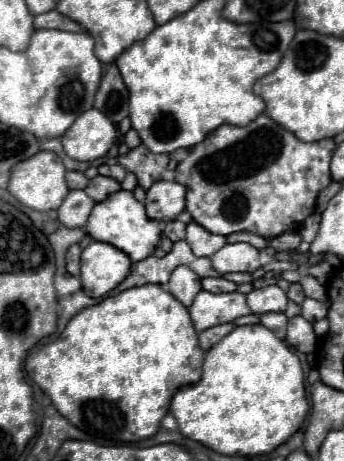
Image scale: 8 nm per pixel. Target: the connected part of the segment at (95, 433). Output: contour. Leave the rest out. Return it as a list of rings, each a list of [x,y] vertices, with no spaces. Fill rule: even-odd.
[[[144,285],[126,289],[114,297],[102,299],[98,305],[82,309],[70,319],[56,341],[28,355],[26,371],[50,397],[60,415],[90,437],[114,443],[136,443],[158,431],[174,393],[200,379],[202,361],[204,351],[198,345],[192,319],[188,321],[188,309],[164,287]]]

